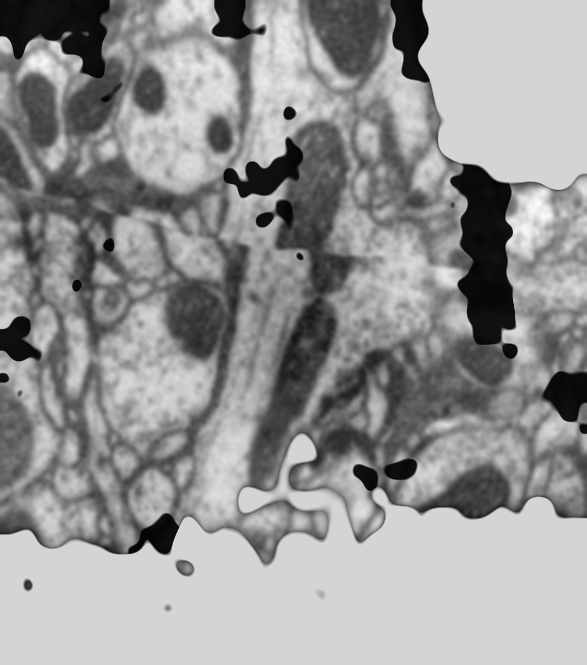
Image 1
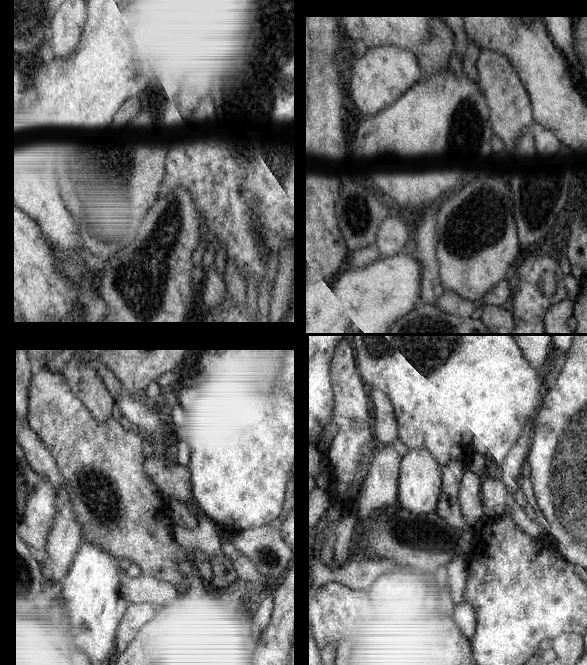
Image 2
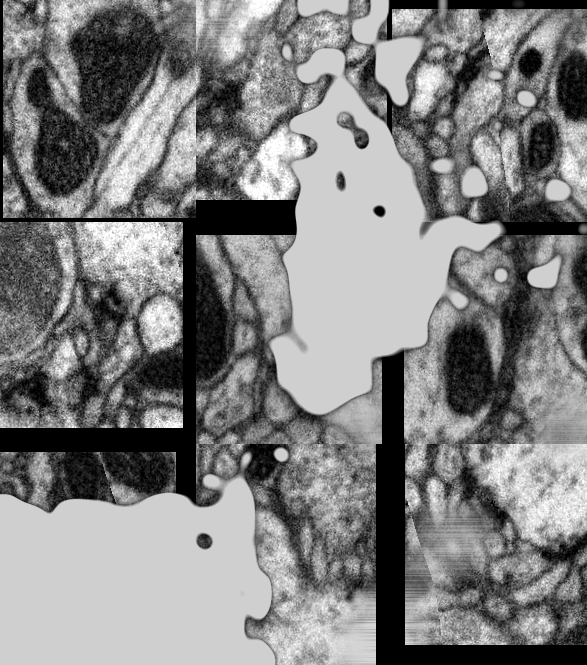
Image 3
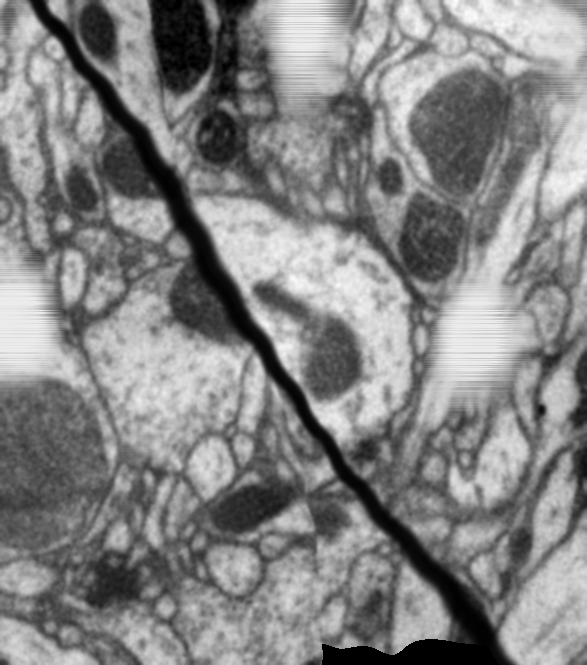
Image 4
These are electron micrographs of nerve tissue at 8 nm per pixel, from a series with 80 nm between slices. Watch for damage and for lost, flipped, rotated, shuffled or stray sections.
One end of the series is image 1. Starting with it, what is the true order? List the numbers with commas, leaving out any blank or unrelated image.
1, 2, 3, 4

